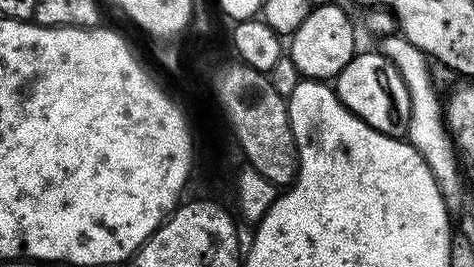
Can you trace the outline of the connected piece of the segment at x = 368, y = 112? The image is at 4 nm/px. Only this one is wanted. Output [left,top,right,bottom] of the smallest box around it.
[334,50,411,137]

